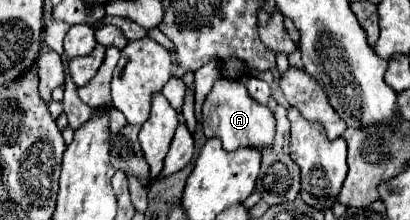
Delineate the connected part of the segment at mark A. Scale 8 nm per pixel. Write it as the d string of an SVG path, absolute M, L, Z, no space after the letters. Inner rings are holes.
M218 78L214 82L214 88L206 96L202 116L204 116L204 122L202 122L204 136L206 138L218 138L222 142L222 148L228 152L238 150L238 148L266 150L274 144L274 134L276 134L274 114L266 106L256 104L248 96L248 90L236 80Z

